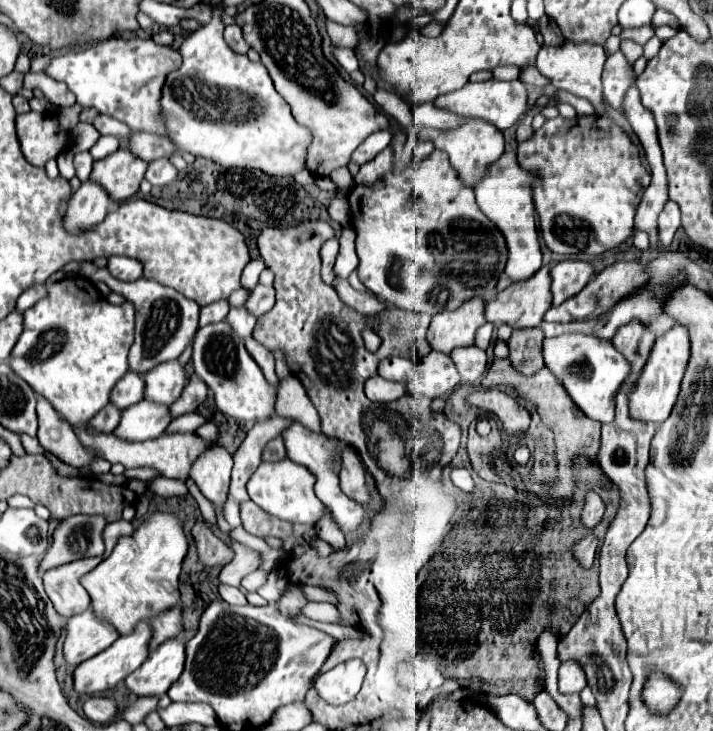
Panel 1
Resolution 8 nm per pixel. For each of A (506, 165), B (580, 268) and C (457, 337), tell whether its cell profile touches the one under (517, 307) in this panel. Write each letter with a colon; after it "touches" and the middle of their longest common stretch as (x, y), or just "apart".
A: touches (527, 279)
B: touches (549, 286)
C: touches (484, 311)

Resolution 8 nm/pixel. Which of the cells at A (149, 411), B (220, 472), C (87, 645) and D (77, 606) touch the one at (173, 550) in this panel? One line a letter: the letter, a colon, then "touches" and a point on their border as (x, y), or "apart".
A: apart
B: apart
C: touches (104, 622)
D: touches (84, 586)

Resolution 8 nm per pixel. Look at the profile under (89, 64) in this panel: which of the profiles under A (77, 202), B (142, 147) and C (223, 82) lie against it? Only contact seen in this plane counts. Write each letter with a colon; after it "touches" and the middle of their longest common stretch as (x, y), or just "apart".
A: apart
B: touches (151, 132)
C: touches (161, 94)

